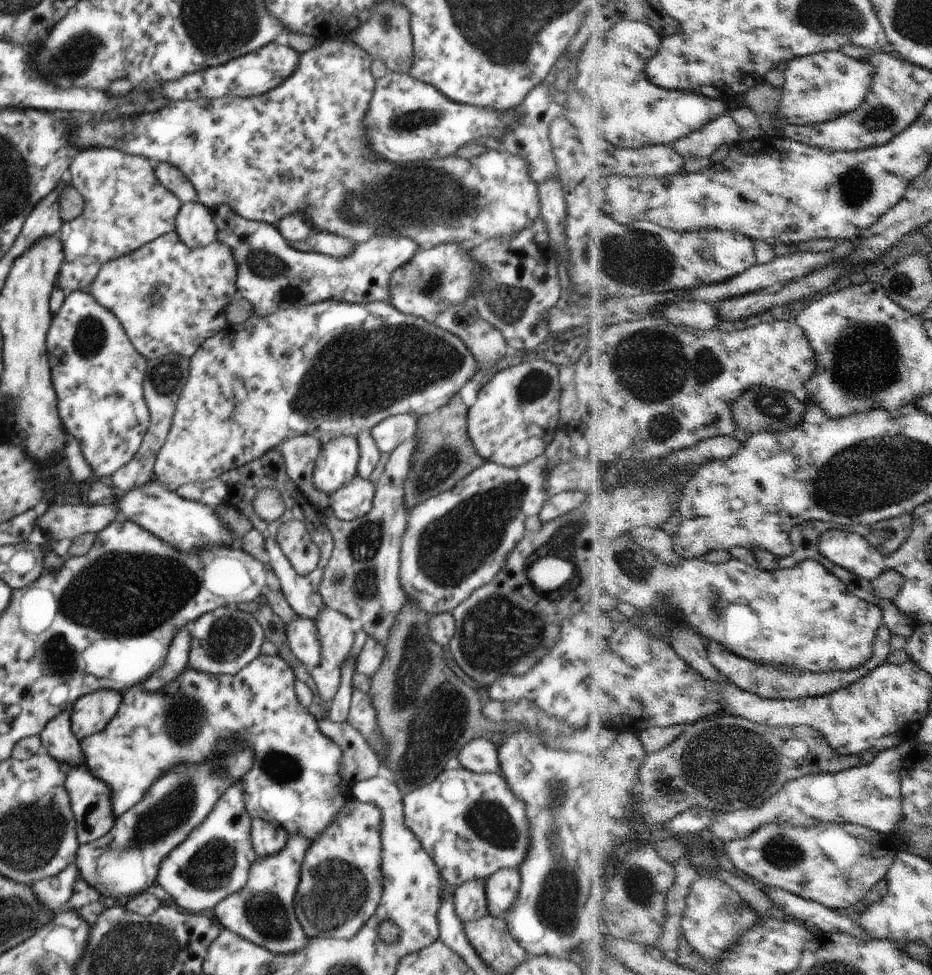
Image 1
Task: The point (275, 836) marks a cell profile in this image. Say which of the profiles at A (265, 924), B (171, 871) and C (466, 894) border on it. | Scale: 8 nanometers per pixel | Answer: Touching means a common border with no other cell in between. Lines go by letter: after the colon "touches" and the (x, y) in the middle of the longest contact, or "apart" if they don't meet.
A: touches (275, 851)
B: touches (249, 839)
C: apart

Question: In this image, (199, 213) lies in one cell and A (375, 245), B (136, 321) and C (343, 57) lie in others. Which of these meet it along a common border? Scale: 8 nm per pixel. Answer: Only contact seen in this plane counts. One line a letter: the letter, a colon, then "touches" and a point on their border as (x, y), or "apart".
A: touches (212, 223)
B: touches (186, 245)
C: touches (202, 204)

